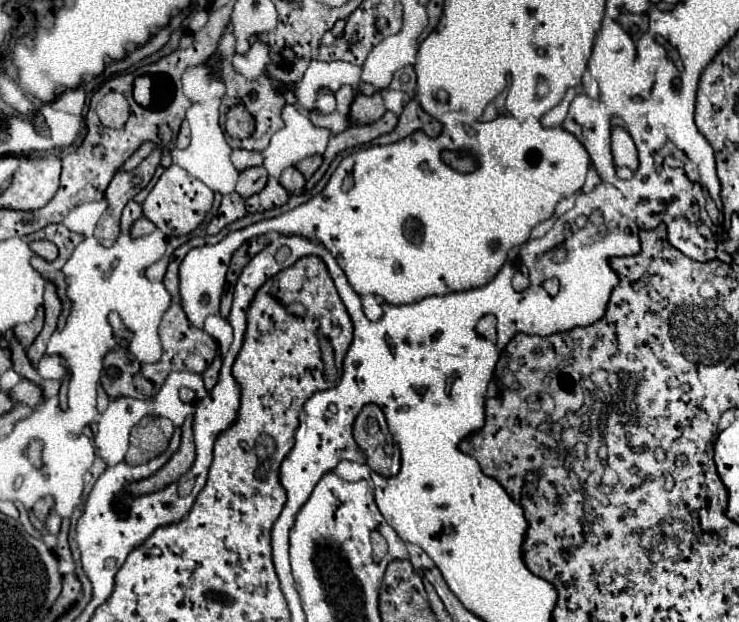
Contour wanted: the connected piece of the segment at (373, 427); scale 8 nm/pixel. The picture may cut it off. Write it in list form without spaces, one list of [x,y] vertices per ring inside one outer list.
[[[365,405],[355,419],[353,437],[363,451],[371,471],[391,477],[399,471],[399,447],[387,429],[383,411],[377,405]]]

